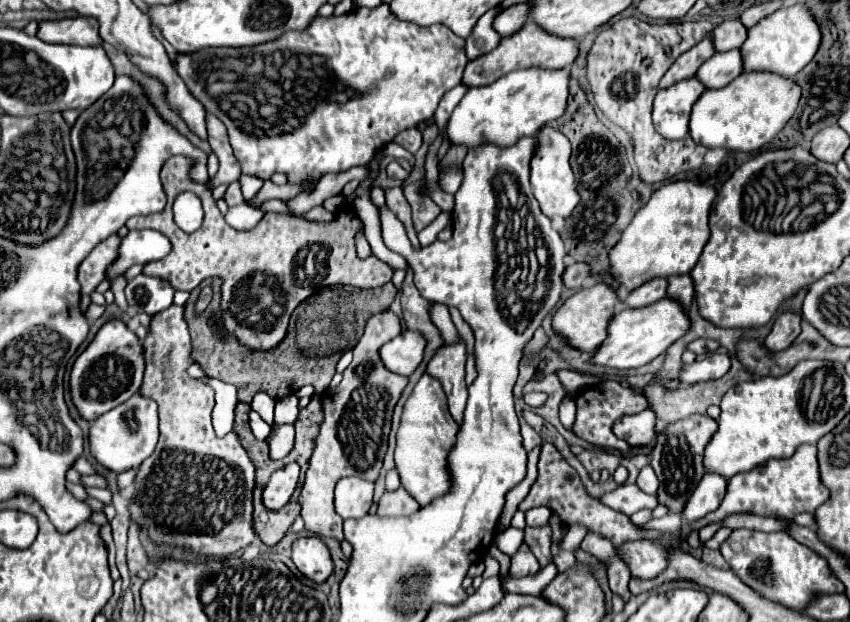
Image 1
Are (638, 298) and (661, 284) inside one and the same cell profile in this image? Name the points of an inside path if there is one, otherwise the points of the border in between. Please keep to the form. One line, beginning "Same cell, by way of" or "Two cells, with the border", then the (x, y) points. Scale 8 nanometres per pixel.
Same cell, by way of (646, 289)

